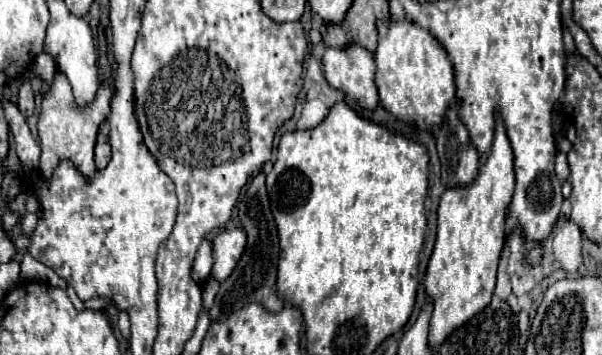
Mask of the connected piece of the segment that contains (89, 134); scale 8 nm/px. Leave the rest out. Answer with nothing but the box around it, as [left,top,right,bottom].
[37,27,113,177]

